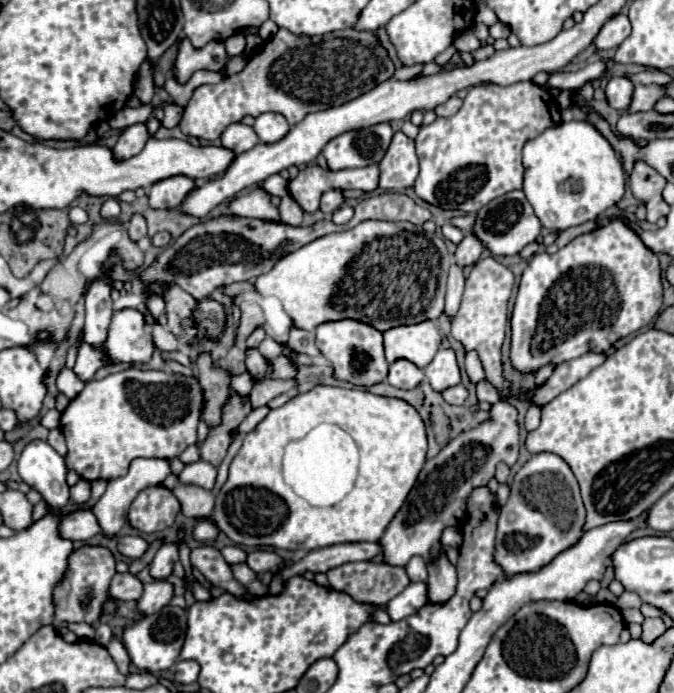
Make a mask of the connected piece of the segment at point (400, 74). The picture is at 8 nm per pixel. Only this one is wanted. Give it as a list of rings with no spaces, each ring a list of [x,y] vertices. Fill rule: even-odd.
[[[418,64],[418,66],[398,66],[396,72],[394,72],[394,78],[396,78],[396,80],[410,80],[410,78],[414,78],[420,70],[422,70],[422,64]]]

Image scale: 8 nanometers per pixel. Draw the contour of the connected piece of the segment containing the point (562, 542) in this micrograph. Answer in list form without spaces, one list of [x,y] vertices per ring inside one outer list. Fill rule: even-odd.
[[[534,454],[514,476],[514,482],[510,486],[510,498],[502,506],[494,562],[502,568],[506,576],[538,572],[542,566],[550,564],[560,552],[572,548],[582,538],[584,522],[586,508],[582,504],[580,488],[570,466],[558,454]]]

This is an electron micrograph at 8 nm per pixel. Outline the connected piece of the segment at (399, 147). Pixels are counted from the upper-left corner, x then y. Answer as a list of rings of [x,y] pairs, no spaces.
[[[402,132],[394,134],[394,140],[380,162],[380,188],[402,192],[414,186],[418,176],[418,156],[414,142]]]

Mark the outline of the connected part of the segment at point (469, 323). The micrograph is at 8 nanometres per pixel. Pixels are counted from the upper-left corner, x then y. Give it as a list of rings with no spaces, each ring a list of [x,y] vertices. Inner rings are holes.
[[[494,258],[478,260],[466,278],[466,290],[462,298],[462,306],[452,322],[452,338],[458,340],[466,352],[476,350],[480,362],[486,372],[486,380],[496,388],[500,396],[510,396],[510,382],[504,378],[502,370],[502,342],[506,336],[506,320],[508,320],[508,298],[512,292],[514,276],[512,272],[496,262]]]

